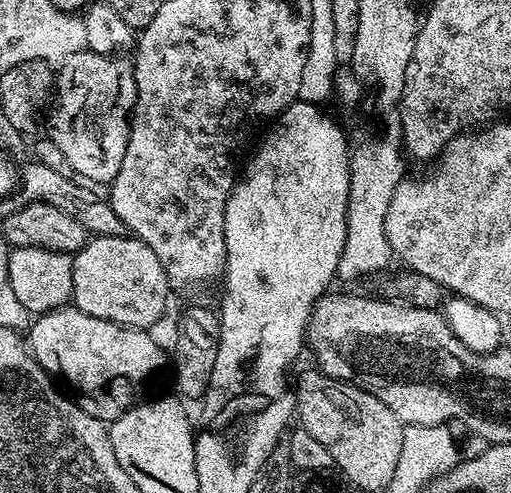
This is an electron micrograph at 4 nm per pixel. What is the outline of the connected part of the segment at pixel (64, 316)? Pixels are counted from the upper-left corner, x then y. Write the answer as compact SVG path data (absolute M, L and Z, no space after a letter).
M74 307L51 309L47 313L40 313L30 322L29 348L31 356L47 373L64 377L71 385L76 385L83 392L81 404L85 412L94 417L100 417L103 422L116 421L126 409L136 404L135 392L139 384L150 373L159 369L163 361L163 353L159 345L145 329L131 329L128 325L115 325L112 321L97 319L93 315L85 315L85 311Z

